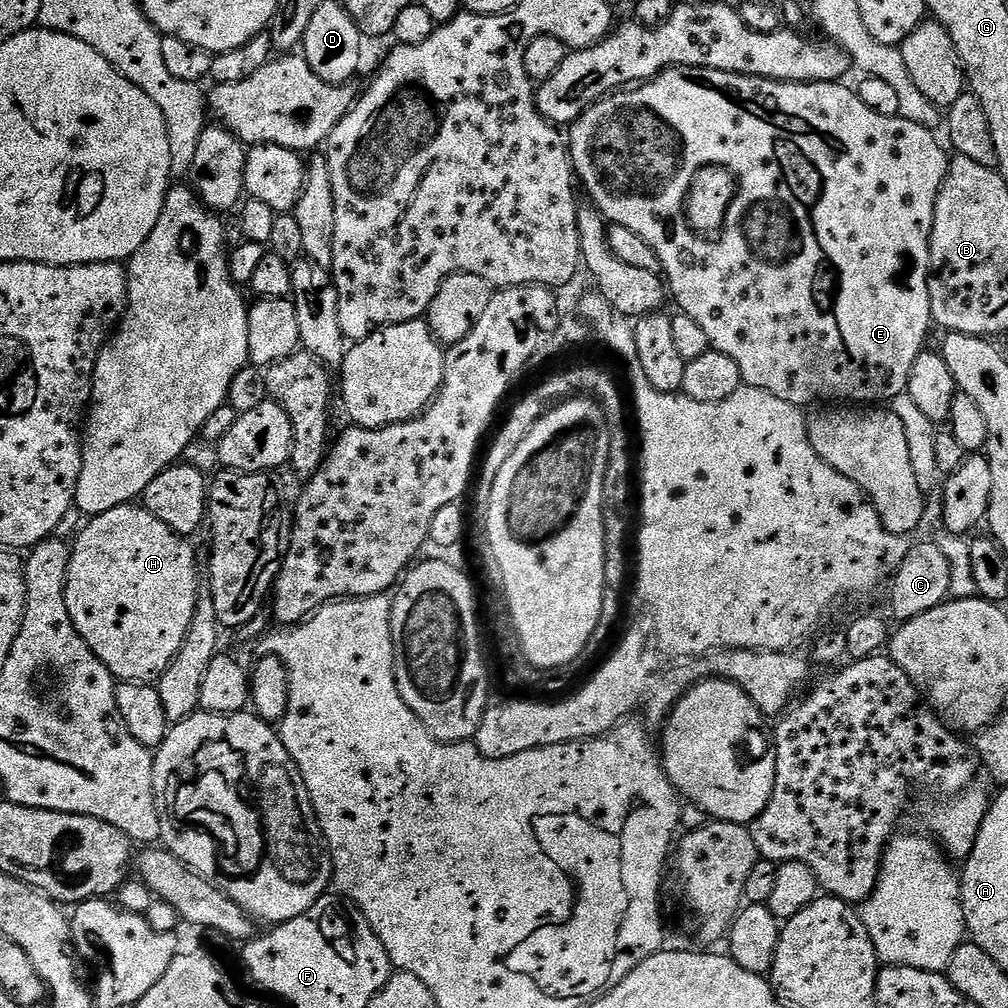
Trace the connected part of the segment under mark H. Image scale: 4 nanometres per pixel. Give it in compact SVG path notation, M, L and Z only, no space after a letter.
M124 504L121 508L106 510L106 514L93 516L87 521L88 525L71 541L72 557L68 567L68 581L66 582L66 610L70 610L70 622L78 630L78 634L94 650L94 654L108 667L110 674L120 682L152 682L162 675L170 666L172 659L178 654L186 634L190 630L190 622L194 618L196 603L202 595L202 572L196 569L196 552L192 549L193 541L187 536L180 536L166 522L158 522L154 514L150 514L143 506Z

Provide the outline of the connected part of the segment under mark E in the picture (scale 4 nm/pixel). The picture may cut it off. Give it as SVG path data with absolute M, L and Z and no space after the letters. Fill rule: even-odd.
M671 67L664 69L663 72L659 72L652 80L645 80L637 83L635 86L617 90L601 98L597 104L591 104L570 125L566 132L568 153L572 155L572 170L575 179L579 181L582 188L582 183L584 183L584 188L588 191L589 198L592 199L589 201L600 209L600 215L604 217L605 221L626 226L626 230L634 230L634 234L638 234L638 238L642 238L642 242L648 243L650 250L654 250L654 254L658 254L660 272L666 277L666 288L670 293L671 299L672 296L676 299L676 304L680 307L677 309L683 315L694 318L694 322L698 322L698 326L702 326L702 331L706 333L711 351L721 352L722 354L727 354L730 358L734 358L734 363L738 365L738 370L742 374L744 384L747 387L766 390L766 394L774 394L774 398L782 398L782 402L790 402L797 406L812 404L816 399L832 400L828 402L851 402L856 406L872 406L877 402L891 402L896 395L902 395L906 392L908 379L910 378L910 369L914 366L914 358L918 358L918 354L925 351L926 344L924 344L924 339L928 336L928 327L931 329L934 324L932 311L930 310L930 286L928 285L928 273L932 271L930 266L930 234L934 226L934 206L938 202L938 194L942 190L942 182L948 173L949 153L946 151L943 143L940 145L936 141L937 133L933 129L923 128L914 122L903 120L901 116L874 114L874 110L870 110L870 106L866 106L866 102L862 102L860 95L853 89L851 92L846 85L847 83L844 82L795 84L789 80L771 80L761 76L747 76L737 72L723 72L722 70L710 70L709 68ZM705 167L726 168L735 177L735 196L729 204L728 212L725 214L724 225L715 237L716 241L712 241L714 240L712 238L705 238L699 232L696 232L688 223L688 216L685 212L685 204L688 200L691 184L694 182L695 176Z

